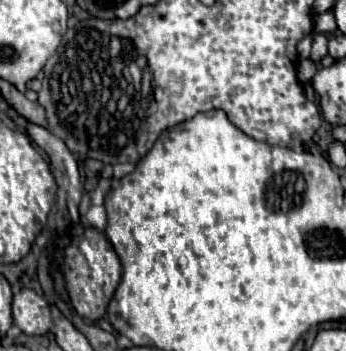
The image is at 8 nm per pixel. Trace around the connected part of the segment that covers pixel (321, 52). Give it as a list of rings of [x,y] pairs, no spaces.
[[[316,30],[314,36],[312,36],[312,56],[310,56],[310,60],[312,60],[314,64],[318,64],[320,58],[328,54],[327,44],[328,38],[324,36],[322,32]]]

